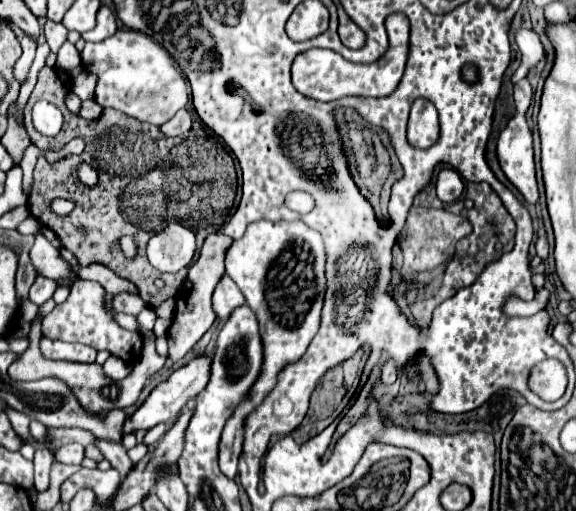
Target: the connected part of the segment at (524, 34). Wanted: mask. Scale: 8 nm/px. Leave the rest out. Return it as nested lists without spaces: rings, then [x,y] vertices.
[[[520,28],[516,32],[516,42],[518,42],[518,48],[520,48],[520,54],[522,54],[522,64],[518,66],[518,70],[514,72],[512,76],[512,82],[520,82],[522,78],[528,76],[528,72],[538,64],[538,62],[544,62],[546,60],[546,50],[540,42],[540,36],[534,32],[534,30],[526,30],[526,28]]]

